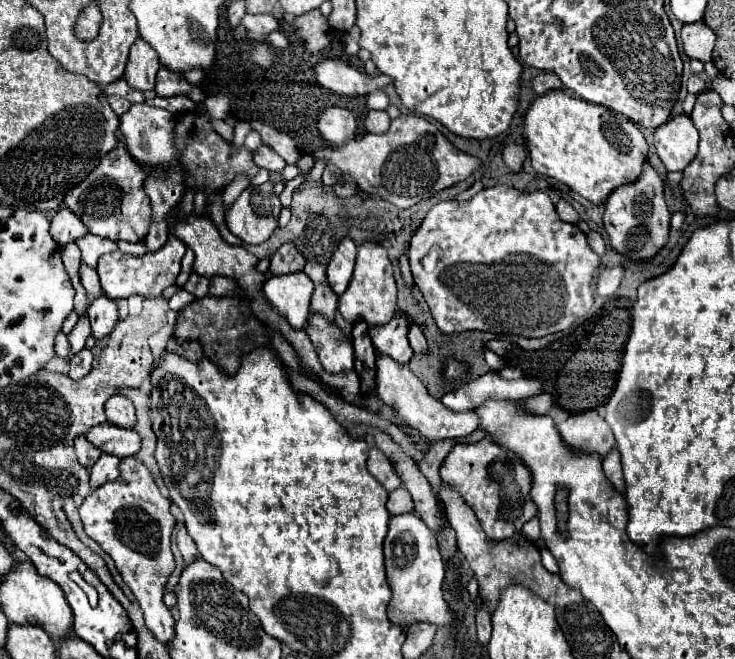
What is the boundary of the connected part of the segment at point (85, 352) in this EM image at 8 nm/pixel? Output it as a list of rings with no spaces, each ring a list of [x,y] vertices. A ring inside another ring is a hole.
[[[82,349],[80,353],[76,353],[72,359],[70,359],[70,371],[68,371],[68,377],[72,379],[82,379],[90,373],[92,369],[92,351],[90,349]]]

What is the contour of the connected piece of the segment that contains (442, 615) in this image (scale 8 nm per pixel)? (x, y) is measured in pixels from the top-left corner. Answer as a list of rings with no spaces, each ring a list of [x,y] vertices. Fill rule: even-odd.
[[[394,515],[390,519],[390,531],[384,541],[384,557],[386,557],[386,575],[392,587],[392,601],[388,605],[390,621],[408,627],[418,621],[430,621],[438,627],[452,625],[454,613],[448,609],[442,593],[444,583],[444,561],[438,551],[436,533],[430,531],[424,521],[414,515]]]

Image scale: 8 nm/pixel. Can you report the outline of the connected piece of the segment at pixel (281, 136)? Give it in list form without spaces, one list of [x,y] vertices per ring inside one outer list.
[[[252,121],[250,127],[252,127],[256,133],[260,133],[262,143],[268,145],[268,147],[272,147],[272,149],[276,149],[276,151],[288,161],[288,165],[296,165],[300,153],[298,153],[296,143],[294,143],[294,139],[292,139],[290,135],[286,135],[286,133],[274,129],[272,125],[262,123],[262,121]]]

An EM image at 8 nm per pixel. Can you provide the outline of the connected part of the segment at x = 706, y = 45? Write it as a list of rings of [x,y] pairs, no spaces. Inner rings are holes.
[[[698,21],[694,25],[682,27],[682,47],[690,59],[698,59],[704,63],[706,75],[712,79],[718,75],[714,63],[712,63],[712,49],[714,49],[714,31],[706,27],[704,21]]]

